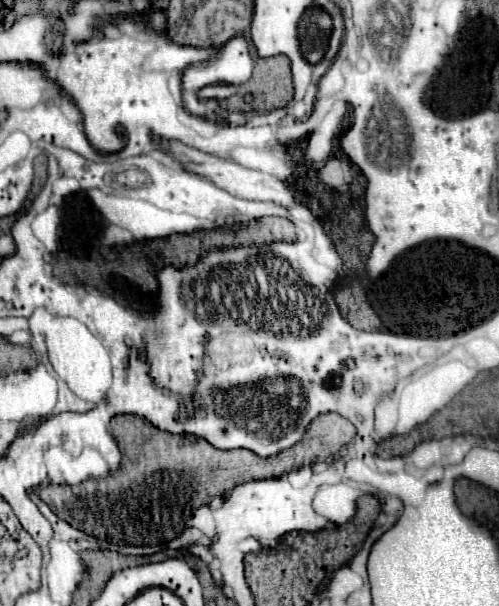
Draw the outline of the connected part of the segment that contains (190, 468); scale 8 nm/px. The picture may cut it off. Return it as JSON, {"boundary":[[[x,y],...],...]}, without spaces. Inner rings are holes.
{"boundary":[[[131,414],[113,417],[109,430],[123,456],[119,470],[103,478],[89,478],[77,484],[75,490],[67,484],[51,484],[35,488],[35,494],[73,528],[97,540],[135,546],[173,540],[183,530],[191,510],[203,506],[209,498],[223,496],[227,490],[249,480],[273,478],[303,464],[331,460],[355,436],[355,426],[349,420],[339,414],[319,414],[295,446],[277,456],[261,458],[251,450],[217,450],[203,438],[161,431]]]}

